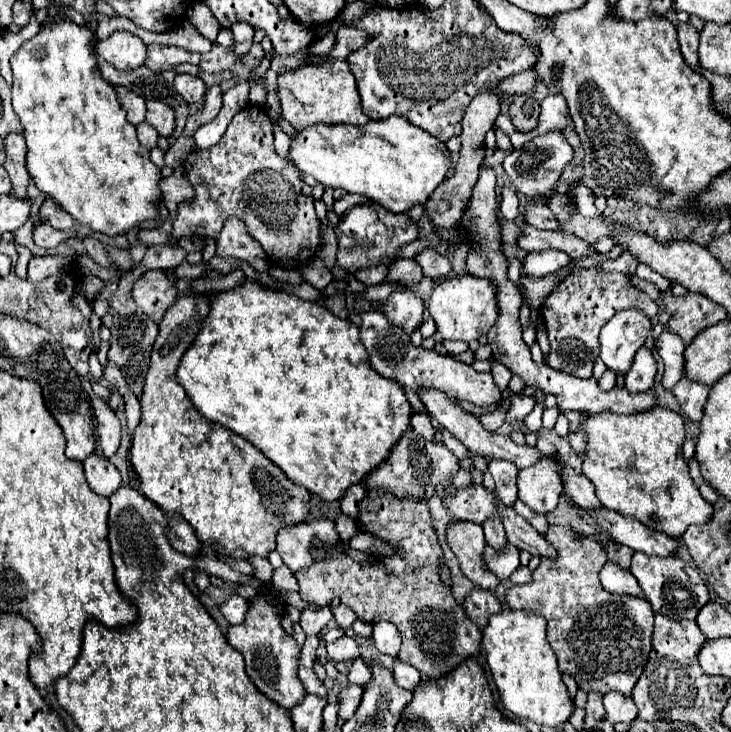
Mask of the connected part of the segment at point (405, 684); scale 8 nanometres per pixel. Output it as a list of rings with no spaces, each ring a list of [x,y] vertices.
[[[394,660],[394,668],[392,668],[392,672],[394,672],[394,678],[396,678],[396,682],[404,688],[404,690],[414,690],[418,684],[420,684],[420,672],[416,670],[416,668],[412,668],[410,664],[404,664],[402,660]]]

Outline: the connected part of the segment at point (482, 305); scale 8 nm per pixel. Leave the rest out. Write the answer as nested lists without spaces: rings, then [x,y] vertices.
[[[472,274],[446,278],[434,288],[428,310],[444,340],[470,342],[470,340],[478,340],[492,328],[492,324],[498,320],[498,302],[496,300],[474,300],[482,294],[496,294],[496,286],[488,278],[478,278]]]

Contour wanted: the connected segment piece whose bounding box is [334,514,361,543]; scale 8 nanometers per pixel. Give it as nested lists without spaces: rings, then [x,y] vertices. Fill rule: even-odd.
[[[345,514],[339,515],[335,520],[335,527],[340,537],[346,543],[350,538],[360,533],[357,522]]]

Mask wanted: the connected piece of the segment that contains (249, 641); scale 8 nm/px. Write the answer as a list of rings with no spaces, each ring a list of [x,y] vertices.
[[[262,584],[256,600],[248,606],[248,616],[244,618],[244,624],[230,626],[226,630],[226,642],[238,650],[246,660],[246,674],[252,678],[256,688],[274,700],[276,704],[290,710],[302,698],[306,696],[306,690],[296,676],[296,666],[300,658],[300,648],[294,638],[290,638],[282,628],[282,616],[284,616],[284,600],[278,596],[276,588],[270,584]]]

